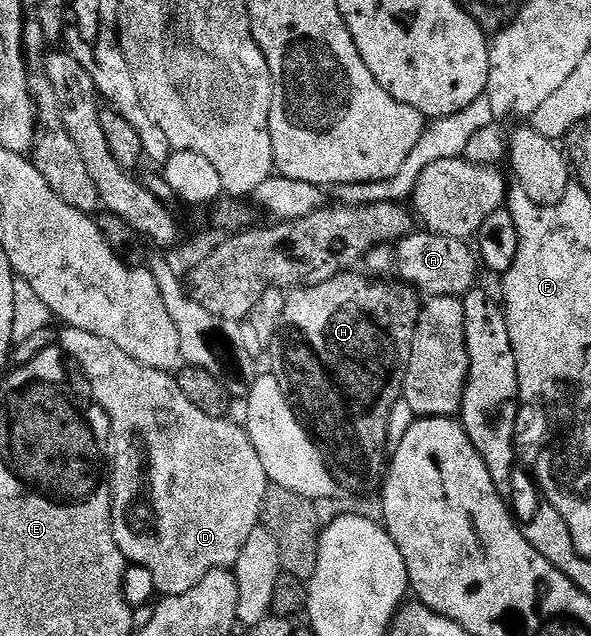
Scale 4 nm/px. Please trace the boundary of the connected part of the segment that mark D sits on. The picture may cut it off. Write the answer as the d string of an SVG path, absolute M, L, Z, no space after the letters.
M74 326L62 329L62 331L62 334L59 334L59 345L62 351L72 361L73 358L77 361L78 368L85 373L83 375L84 381L93 389L93 398L109 417L113 535L115 536L115 544L119 544L123 556L132 565L147 568L147 572L151 572L151 576L155 579L157 594L166 598L179 596L183 592L191 592L191 588L195 588L195 584L199 584L199 580L203 580L203 576L207 576L207 572L236 567L239 552L243 552L243 544L247 544L247 536L251 536L251 532L262 521L265 497L269 495L271 489L269 477L263 468L263 460L259 458L255 444L251 442L248 429L244 425L236 426L235 423L229 422L228 417L212 418L207 416L207 412L199 412L199 408L195 408L195 404L191 404L191 400L187 400L187 396L183 396L183 388L179 388L176 377L172 373L147 368L143 364L131 360L131 356L127 356L127 352L123 352L123 348L115 348L115 344L111 344L99 336L91 336L91 332L83 332Z

